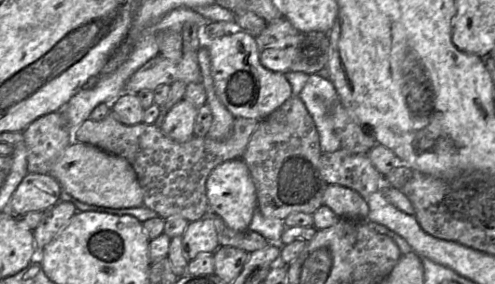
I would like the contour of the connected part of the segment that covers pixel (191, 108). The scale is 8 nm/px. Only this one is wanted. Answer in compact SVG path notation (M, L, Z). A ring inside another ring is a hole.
M183 98L167 112L160 129L172 140L186 142L194 136L197 114L198 108Z

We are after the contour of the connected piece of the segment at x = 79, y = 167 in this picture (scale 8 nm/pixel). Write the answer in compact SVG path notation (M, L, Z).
M75 139L64 150L49 174L59 182L64 191L75 199L89 205L115 209L134 208L143 205L142 188L133 167L126 159L108 153L96 146L77 142Z

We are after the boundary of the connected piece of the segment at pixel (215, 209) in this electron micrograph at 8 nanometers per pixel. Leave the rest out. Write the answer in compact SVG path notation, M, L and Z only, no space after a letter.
M242 158L225 161L215 167L207 178L206 193L210 212L214 216L220 217L230 229L249 229L257 209L257 192L250 171Z

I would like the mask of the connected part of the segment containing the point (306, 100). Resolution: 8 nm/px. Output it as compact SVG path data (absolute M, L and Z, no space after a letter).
M311 74L299 97L315 122L322 153L340 149L331 118L331 106L340 102L333 83L318 74Z

